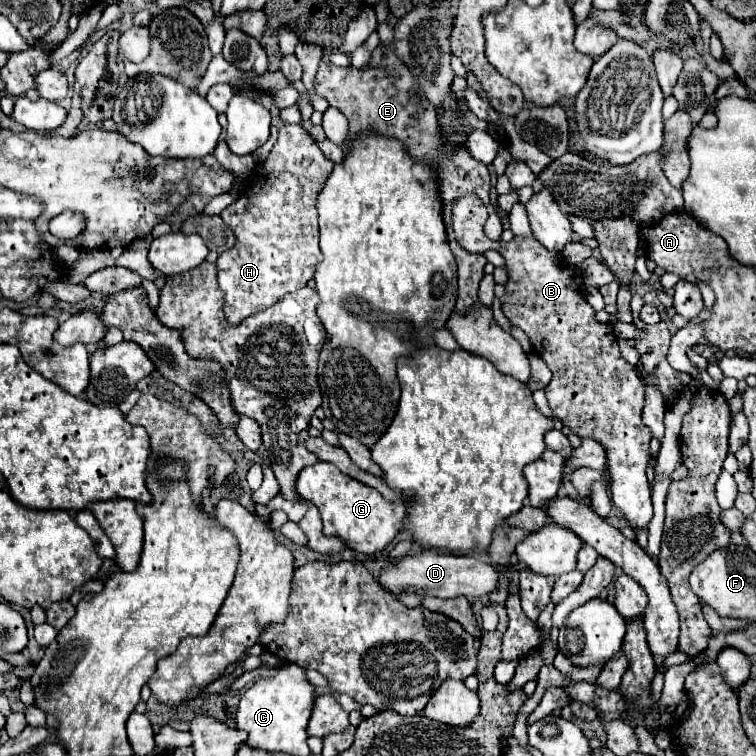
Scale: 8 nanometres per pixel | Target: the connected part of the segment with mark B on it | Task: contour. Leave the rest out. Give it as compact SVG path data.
M463 196L453 206L453 230L457 234L459 244L469 250L483 254L485 250L497 250L505 258L505 268L509 274L509 282L505 284L505 292L509 296L503 298L503 314L513 326L519 326L531 340L531 346L535 354L541 356L541 360L549 366L553 372L551 384L545 388L547 402L553 410L553 414L563 422L563 426L571 428L573 434L579 438L593 438L597 440L605 452L607 452L607 468L611 472L611 498L613 504L623 512L625 520L631 524L631 528L645 528L653 516L651 508L651 488L645 476L647 464L649 464L649 442L651 432L641 420L643 410L643 392L645 384L641 382L637 368L631 366L621 358L617 338L609 324L603 324L595 318L595 310L585 300L585 286L583 276L573 276L569 272L567 264L557 260L561 254L549 252L547 248L541 248L541 244L531 236L525 240L517 240L511 248L505 248L505 242L493 242L483 234L483 226L487 222L487 208L477 196Z

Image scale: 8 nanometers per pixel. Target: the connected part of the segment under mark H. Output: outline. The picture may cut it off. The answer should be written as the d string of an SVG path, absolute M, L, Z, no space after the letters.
M283 126L279 130L279 140L269 152L265 164L261 164L255 172L251 188L221 212L221 218L227 226L233 228L237 236L235 248L219 254L215 262L219 272L219 286L225 292L225 316L231 324L239 324L247 316L273 306L287 292L307 286L307 282L313 278L317 264L323 260L319 250L317 196L325 186L331 170L333 162L329 162L329 158L319 150L303 126Z

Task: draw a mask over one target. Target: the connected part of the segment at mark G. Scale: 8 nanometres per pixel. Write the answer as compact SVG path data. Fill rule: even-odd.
M317 462L303 468L297 478L297 492L303 500L317 506L325 536L337 536L347 542L347 548L363 554L381 552L399 534L407 516L407 506L403 500L385 500L375 488L349 478L329 462Z

